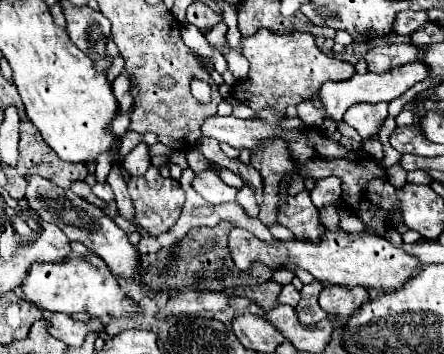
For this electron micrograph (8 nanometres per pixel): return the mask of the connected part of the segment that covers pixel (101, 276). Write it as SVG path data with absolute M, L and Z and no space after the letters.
M69 256L61 262L33 264L27 278L21 284L21 290L27 302L49 312L65 312L65 314L87 312L93 318L105 318L105 316L119 318L141 312L141 308L123 294L115 276L109 272L107 264L99 256L95 256L95 262L89 262L87 258Z

